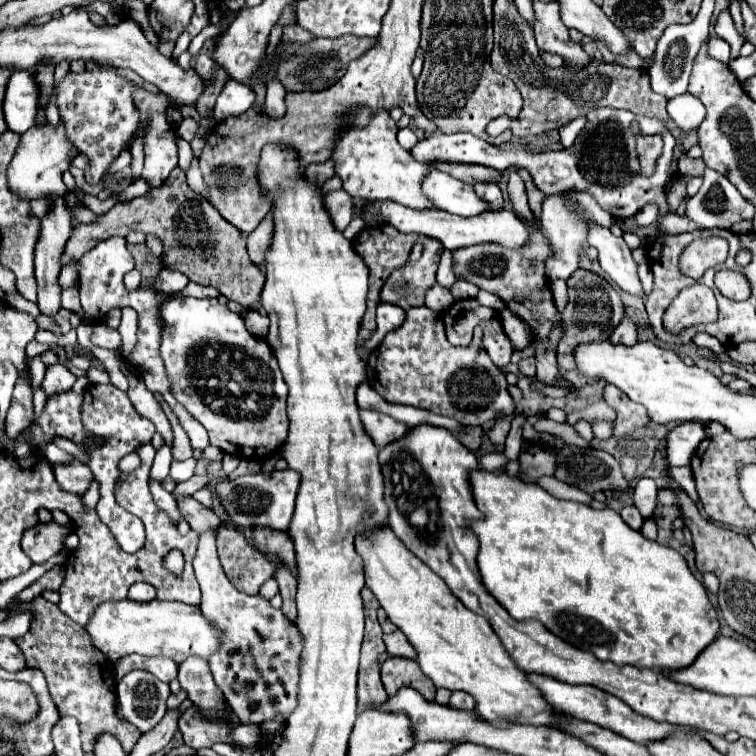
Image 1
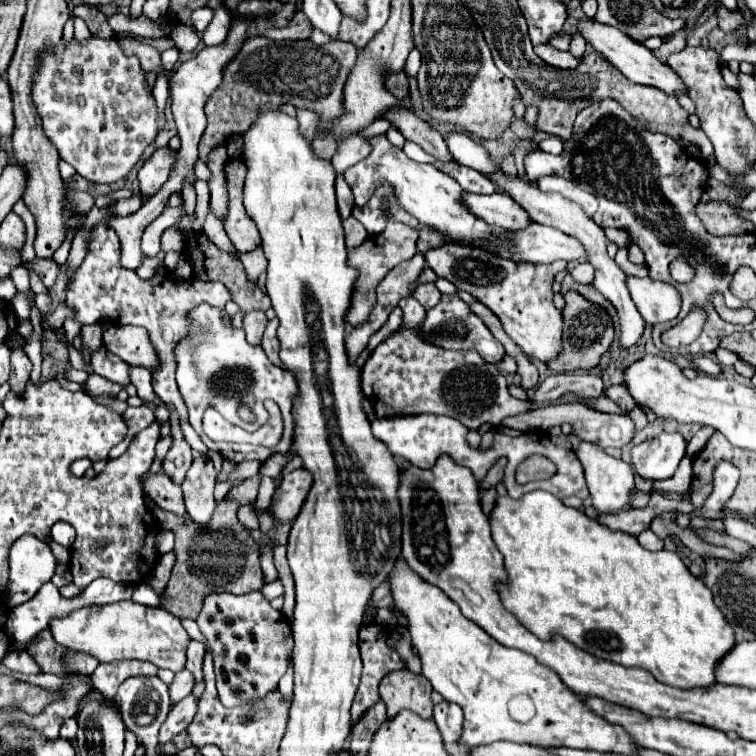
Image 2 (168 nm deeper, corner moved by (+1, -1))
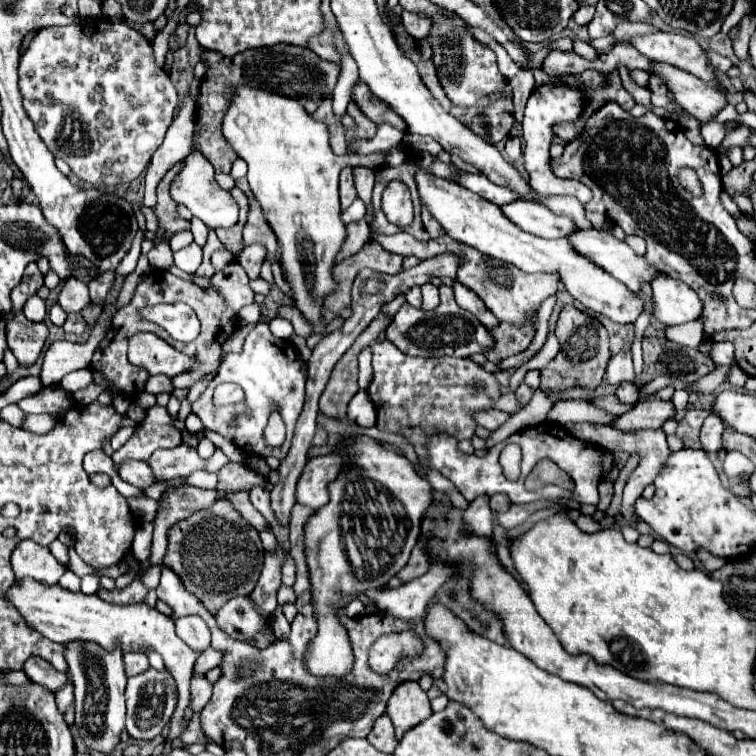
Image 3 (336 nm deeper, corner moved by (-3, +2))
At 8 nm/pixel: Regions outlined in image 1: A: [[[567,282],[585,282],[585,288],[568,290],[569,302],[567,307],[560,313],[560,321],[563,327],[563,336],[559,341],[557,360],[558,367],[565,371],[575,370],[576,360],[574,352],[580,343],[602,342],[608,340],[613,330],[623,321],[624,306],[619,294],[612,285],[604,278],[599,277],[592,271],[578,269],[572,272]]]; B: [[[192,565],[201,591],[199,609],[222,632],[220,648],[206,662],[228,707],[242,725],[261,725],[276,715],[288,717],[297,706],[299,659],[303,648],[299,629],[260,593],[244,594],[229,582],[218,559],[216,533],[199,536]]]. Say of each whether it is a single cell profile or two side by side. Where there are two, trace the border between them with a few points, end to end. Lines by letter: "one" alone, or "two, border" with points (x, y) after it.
A: one
B: one

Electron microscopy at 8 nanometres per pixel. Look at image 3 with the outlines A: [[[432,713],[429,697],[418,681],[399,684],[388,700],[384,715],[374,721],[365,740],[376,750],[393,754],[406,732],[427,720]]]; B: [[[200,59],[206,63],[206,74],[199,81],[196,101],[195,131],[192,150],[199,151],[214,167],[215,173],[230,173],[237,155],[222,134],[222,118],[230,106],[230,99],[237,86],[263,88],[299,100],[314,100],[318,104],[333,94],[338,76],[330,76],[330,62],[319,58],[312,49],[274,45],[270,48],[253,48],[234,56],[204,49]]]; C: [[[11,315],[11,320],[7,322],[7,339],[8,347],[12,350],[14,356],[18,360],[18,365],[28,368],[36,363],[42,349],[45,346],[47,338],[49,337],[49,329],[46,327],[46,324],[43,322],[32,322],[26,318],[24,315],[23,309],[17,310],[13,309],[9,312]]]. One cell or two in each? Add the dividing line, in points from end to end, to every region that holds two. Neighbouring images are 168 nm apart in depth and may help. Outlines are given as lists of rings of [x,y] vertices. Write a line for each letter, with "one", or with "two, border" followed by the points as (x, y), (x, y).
A: two, border (385, 713), (394, 728), (394, 737), (397, 741)
B: one
C: one

